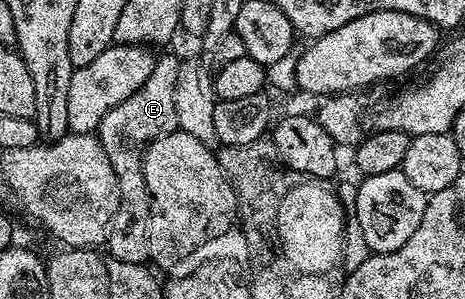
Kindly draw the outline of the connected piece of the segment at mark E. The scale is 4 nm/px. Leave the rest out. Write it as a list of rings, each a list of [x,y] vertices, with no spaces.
[[[160,53],[156,57],[155,67],[149,80],[145,80],[145,84],[141,84],[141,88],[137,88],[137,92],[133,92],[129,100],[121,100],[117,108],[108,112],[105,120],[101,120],[97,131],[99,142],[105,148],[109,162],[113,164],[113,172],[117,172],[119,189],[117,212],[113,216],[111,225],[107,227],[105,250],[110,257],[125,260],[129,264],[144,264],[151,257],[147,243],[151,197],[143,175],[143,159],[139,156],[131,158],[131,146],[146,147],[147,143],[155,138],[160,138],[163,134],[172,134],[174,130],[179,129],[176,89],[180,61],[180,55]]]

